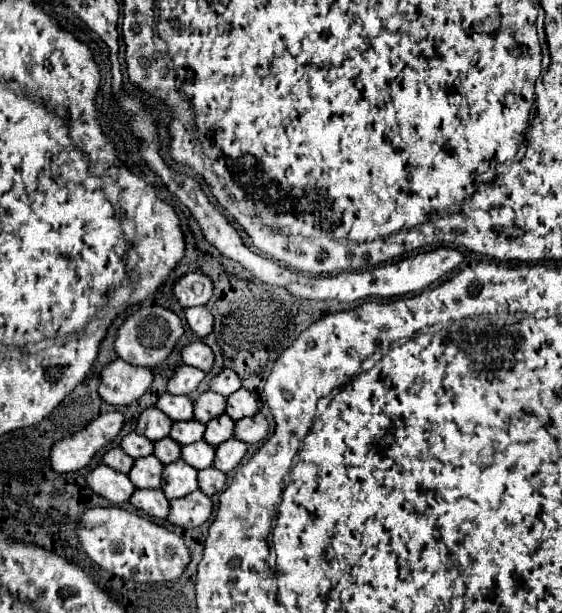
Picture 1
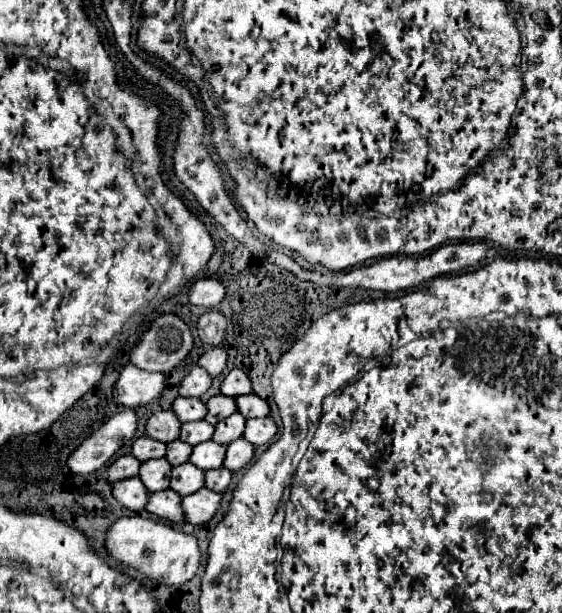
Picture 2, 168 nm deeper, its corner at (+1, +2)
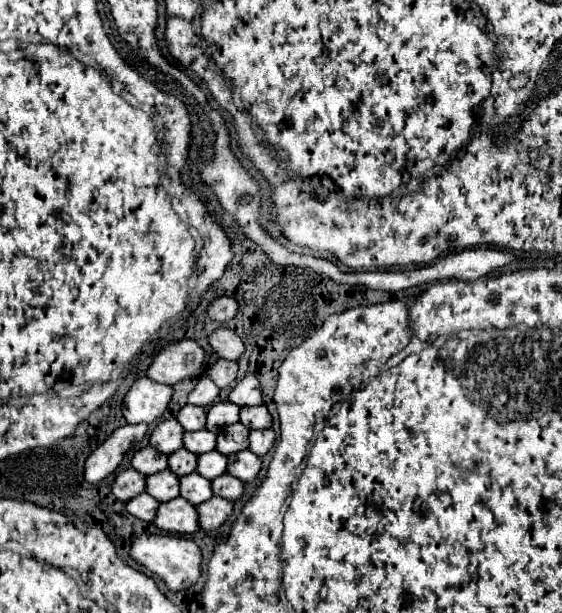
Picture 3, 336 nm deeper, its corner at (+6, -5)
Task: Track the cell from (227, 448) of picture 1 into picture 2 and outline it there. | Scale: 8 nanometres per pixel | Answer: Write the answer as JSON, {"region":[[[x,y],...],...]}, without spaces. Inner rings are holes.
{"region":[[[237,438],[227,446],[227,456],[223,466],[231,472],[241,470],[253,458],[253,444],[245,442],[245,438]]]}

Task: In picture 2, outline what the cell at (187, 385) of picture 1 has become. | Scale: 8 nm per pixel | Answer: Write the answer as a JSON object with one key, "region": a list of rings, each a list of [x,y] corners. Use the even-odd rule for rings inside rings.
{"region":[[[195,364],[179,384],[179,396],[201,396],[203,392],[207,392],[209,386],[211,376],[199,364]]]}

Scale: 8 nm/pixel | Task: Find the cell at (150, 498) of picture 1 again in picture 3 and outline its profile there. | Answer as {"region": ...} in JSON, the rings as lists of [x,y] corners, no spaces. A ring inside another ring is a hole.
{"region":[[[176,497],[172,501],[166,501],[158,507],[158,515],[154,519],[154,525],[158,529],[170,531],[170,533],[196,533],[198,527],[198,515],[196,507],[188,503],[184,497]]]}

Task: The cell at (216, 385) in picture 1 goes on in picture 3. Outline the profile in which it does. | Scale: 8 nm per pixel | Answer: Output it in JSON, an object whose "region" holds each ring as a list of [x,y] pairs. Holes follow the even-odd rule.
{"region":[[[246,373],[246,377],[232,389],[230,397],[232,403],[240,405],[240,407],[254,407],[254,405],[264,405],[264,397],[262,397],[262,387],[256,375]]]}

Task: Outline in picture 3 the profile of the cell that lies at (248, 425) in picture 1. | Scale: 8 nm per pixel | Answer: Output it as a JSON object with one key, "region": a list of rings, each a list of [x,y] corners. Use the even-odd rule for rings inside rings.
{"region":[[[272,429],[252,431],[250,433],[250,451],[254,451],[258,457],[262,457],[262,455],[266,455],[270,451],[274,441],[276,441],[276,435],[274,435]]]}

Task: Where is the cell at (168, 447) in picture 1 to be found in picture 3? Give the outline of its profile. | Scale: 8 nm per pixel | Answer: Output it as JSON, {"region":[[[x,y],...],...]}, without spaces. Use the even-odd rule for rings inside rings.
{"region":[[[178,449],[174,451],[170,457],[168,457],[168,465],[170,469],[182,477],[182,475],[188,475],[188,473],[194,473],[196,471],[196,465],[198,465],[198,457],[194,453],[190,453],[188,449]]]}

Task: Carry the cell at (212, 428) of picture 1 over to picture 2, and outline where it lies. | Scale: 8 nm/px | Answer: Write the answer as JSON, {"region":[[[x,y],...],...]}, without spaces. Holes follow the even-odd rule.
{"region":[[[235,412],[229,418],[215,424],[215,434],[211,440],[217,444],[229,444],[229,442],[241,438],[243,430],[245,430],[245,418],[239,412]]]}

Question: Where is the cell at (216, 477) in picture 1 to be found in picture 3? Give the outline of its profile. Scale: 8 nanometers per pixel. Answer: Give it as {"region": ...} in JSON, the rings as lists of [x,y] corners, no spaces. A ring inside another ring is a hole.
{"region":[[[224,473],[224,475],[220,475],[220,477],[216,477],[216,479],[212,481],[212,489],[214,489],[214,495],[224,497],[224,499],[228,499],[228,501],[236,501],[236,499],[242,497],[244,483],[242,483],[240,479]]]}

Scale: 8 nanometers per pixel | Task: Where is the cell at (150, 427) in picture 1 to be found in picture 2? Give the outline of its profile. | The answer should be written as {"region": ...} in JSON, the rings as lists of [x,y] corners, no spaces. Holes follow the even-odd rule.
{"region":[[[159,410],[145,424],[147,436],[153,440],[161,440],[165,444],[179,436],[179,428],[181,428],[181,422],[173,414],[173,410]]]}

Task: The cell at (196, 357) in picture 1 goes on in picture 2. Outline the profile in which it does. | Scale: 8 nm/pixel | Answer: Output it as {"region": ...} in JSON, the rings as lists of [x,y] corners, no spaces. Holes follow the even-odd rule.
{"region":[[[211,348],[205,354],[201,354],[201,358],[199,358],[197,364],[203,366],[209,372],[209,376],[215,378],[215,376],[219,376],[223,372],[223,368],[227,364],[227,350],[223,350],[223,348]]]}

